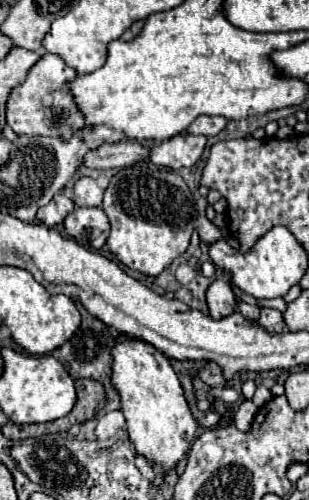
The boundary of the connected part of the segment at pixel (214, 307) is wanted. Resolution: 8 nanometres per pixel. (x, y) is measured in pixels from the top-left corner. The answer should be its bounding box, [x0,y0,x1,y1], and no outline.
[207,279,237,319]

